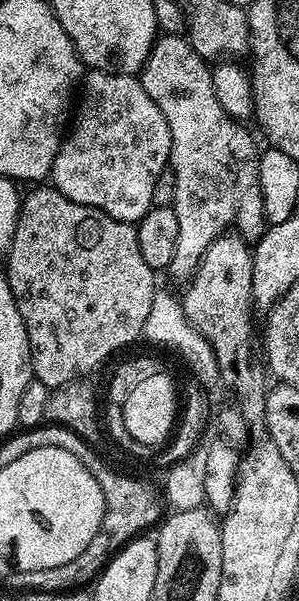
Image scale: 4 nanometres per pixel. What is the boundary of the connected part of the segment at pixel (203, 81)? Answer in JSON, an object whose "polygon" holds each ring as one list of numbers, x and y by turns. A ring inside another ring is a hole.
{"polygon":[[157,37,138,77,142,88,146,88,146,96,158,104,170,128,168,161,176,176,171,207,174,216,178,216,178,244,174,244,170,274,184,284,198,268,208,245,222,232,235,228,245,240,259,239,264,233,262,184,258,176,261,151,256,150,249,127,230,117,226,108,218,104,209,63,187,37]]}

